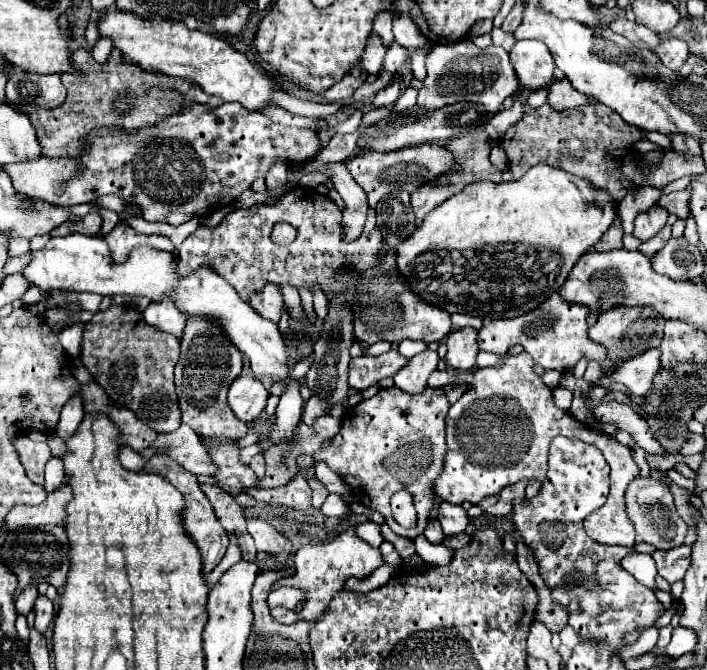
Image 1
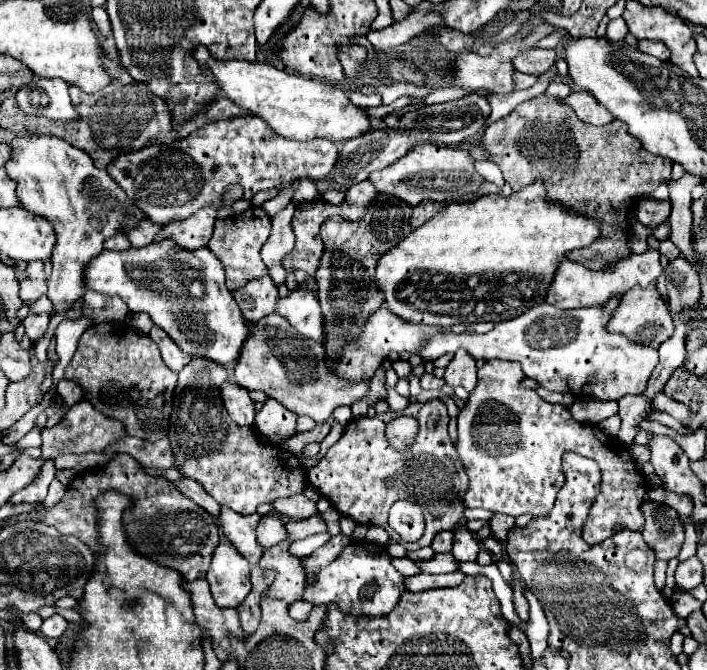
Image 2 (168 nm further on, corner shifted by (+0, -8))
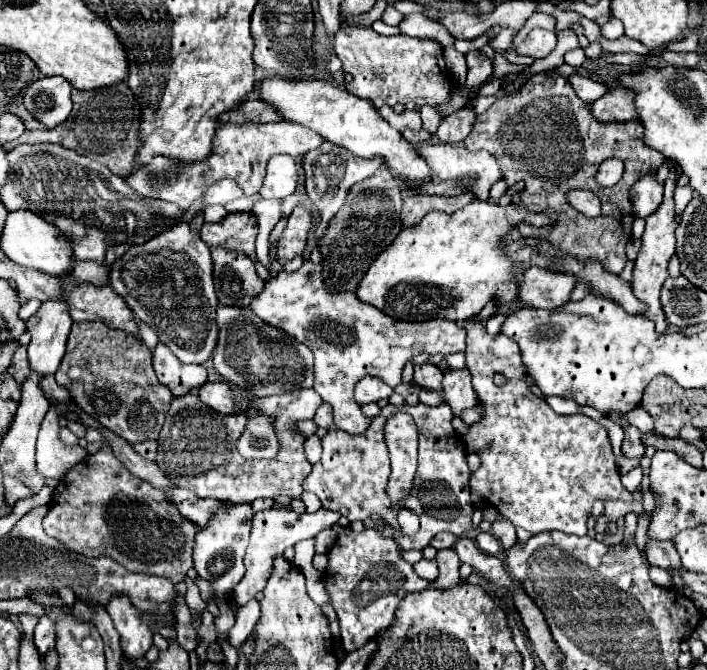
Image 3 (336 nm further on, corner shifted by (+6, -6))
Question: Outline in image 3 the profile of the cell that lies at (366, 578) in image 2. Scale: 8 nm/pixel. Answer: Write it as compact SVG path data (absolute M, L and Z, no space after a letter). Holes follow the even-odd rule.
M349 529L341 533L327 557L329 565L325 571L325 589L337 611L341 623L341 645L347 653L363 647L381 627L389 627L397 603L407 593L423 591L429 585L413 571L411 563L399 557L397 543L379 535L375 529L365 529L361 533ZM365 539L369 539L369 545Z

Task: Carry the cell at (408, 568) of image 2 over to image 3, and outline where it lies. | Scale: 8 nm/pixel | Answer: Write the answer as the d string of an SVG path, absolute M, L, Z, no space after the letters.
M421 559L419 563L413 565L413 569L415 569L415 573L417 573L419 577L423 577L425 581L433 581L433 579L437 579L437 575L439 575L435 561L423 561L423 559Z

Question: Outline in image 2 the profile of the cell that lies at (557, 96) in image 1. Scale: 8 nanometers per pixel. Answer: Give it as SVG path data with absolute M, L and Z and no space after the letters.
M575 89L567 99L563 99L563 103L573 107L577 117L585 123L605 127L613 121L611 113L607 113L607 109L603 109L603 105L599 105L599 101L595 101L595 97L591 97L591 93L587 91Z

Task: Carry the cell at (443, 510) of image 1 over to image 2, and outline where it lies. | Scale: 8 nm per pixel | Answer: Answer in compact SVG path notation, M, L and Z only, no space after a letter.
M465 527L455 529L453 555L459 561L473 561L473 559L477 559L477 553L479 553L479 541L475 539L475 535L471 531L467 531Z

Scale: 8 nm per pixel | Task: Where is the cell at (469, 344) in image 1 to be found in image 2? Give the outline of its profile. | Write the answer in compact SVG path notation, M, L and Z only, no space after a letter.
M459 349L453 357L453 361L445 369L445 383L451 387L465 387L469 393L477 385L477 367L475 359L465 353L465 349Z

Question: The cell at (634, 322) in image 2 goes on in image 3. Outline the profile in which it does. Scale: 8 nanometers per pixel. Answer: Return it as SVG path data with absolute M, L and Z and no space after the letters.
M671 163L671 173L665 181L665 197L663 197L663 203L661 207L649 215L645 219L645 233L643 233L643 247L635 259L635 269L633 269L633 279L631 279L631 289L635 293L635 297L647 305L647 309L643 311L643 317L651 319L655 323L655 331L659 335L663 335L667 331L667 319L665 319L665 313L661 309L661 303L659 303L659 291L661 291L661 285L667 277L667 261L671 259L671 255L675 253L675 229L677 229L677 221L675 221L675 205L673 205L673 191L677 187L675 183L677 175L673 171L673 163Z

